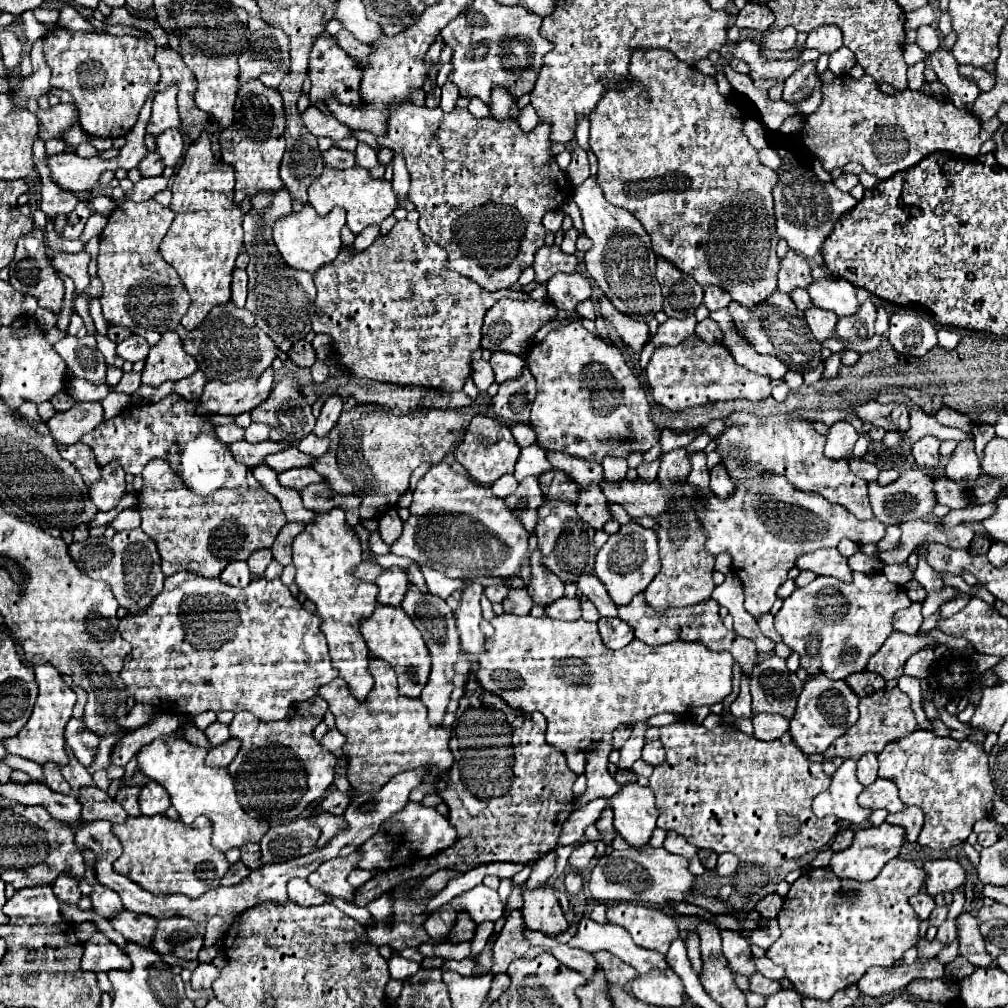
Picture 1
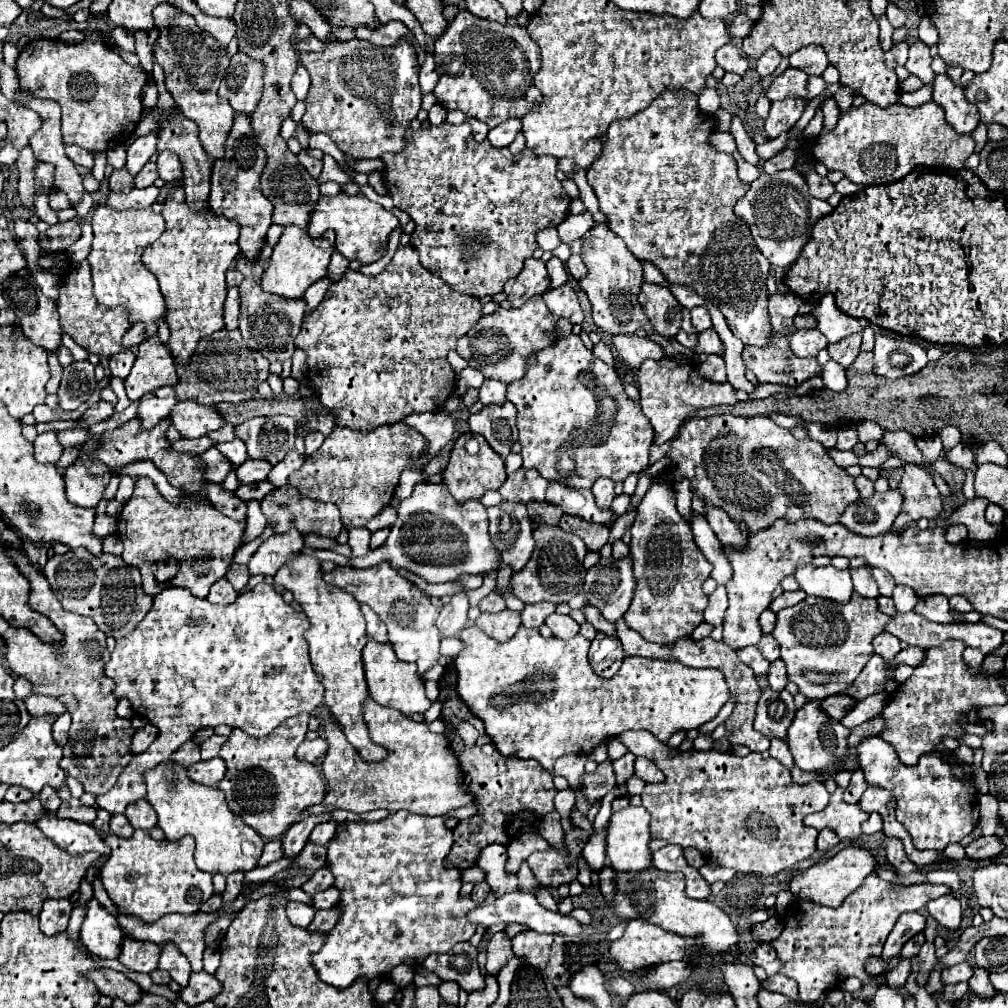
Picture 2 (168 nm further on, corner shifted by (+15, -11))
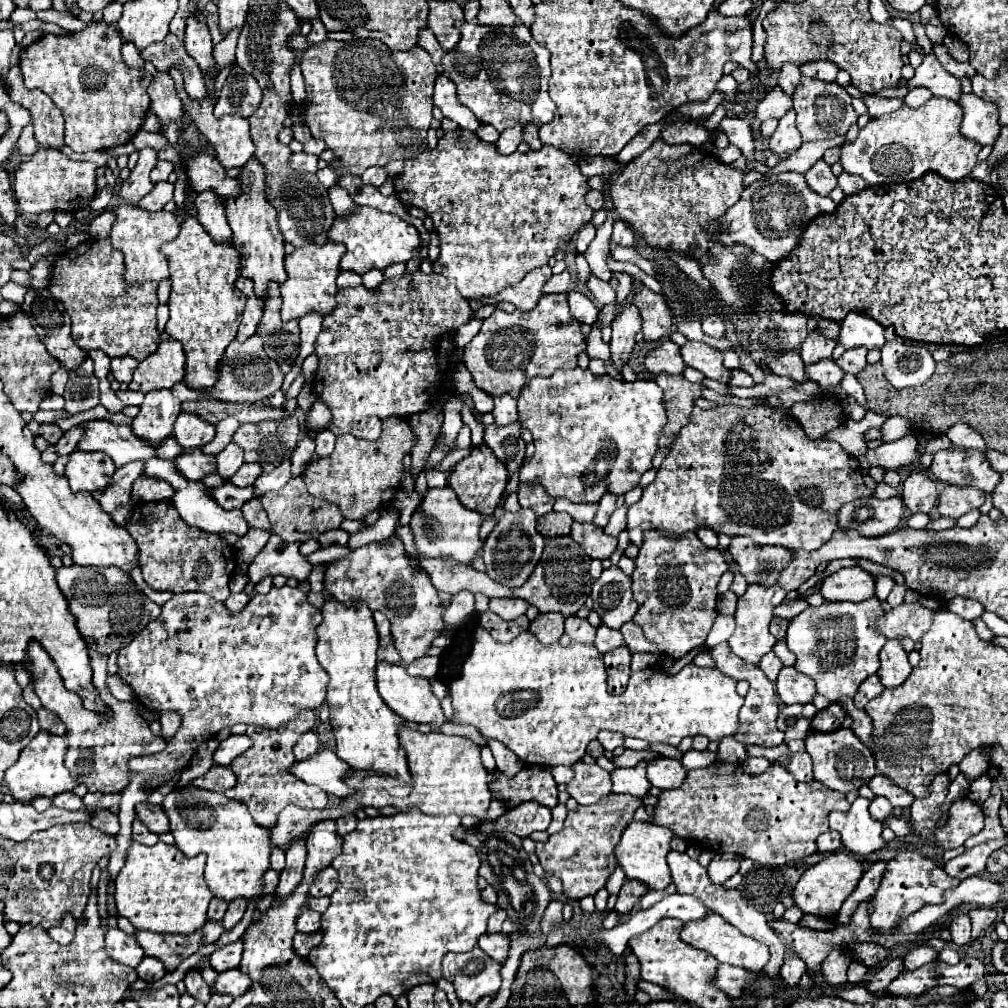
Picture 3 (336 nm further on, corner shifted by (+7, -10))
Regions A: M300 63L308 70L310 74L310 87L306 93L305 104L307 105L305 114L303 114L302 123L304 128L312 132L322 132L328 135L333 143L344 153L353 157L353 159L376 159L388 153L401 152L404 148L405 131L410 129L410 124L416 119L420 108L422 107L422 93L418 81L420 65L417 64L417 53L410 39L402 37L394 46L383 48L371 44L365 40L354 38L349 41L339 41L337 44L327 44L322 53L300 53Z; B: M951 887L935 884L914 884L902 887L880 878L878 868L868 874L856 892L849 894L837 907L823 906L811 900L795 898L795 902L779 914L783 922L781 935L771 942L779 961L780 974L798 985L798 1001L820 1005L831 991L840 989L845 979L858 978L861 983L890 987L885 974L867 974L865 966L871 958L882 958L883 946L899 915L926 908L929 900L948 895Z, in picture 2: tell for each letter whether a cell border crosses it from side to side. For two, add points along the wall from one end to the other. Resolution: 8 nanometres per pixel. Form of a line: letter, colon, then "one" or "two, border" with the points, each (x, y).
A: one
B: one

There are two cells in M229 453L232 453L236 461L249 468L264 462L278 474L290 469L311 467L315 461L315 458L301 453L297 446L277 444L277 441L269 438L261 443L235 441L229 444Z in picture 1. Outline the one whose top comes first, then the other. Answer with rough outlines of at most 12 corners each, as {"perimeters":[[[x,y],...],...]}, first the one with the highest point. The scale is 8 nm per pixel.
{"perimeters":[[[277,441],[229,444],[229,453],[252,468],[270,453],[287,449]],[[297,446],[270,453],[264,458],[278,474],[311,467],[315,458]]]}

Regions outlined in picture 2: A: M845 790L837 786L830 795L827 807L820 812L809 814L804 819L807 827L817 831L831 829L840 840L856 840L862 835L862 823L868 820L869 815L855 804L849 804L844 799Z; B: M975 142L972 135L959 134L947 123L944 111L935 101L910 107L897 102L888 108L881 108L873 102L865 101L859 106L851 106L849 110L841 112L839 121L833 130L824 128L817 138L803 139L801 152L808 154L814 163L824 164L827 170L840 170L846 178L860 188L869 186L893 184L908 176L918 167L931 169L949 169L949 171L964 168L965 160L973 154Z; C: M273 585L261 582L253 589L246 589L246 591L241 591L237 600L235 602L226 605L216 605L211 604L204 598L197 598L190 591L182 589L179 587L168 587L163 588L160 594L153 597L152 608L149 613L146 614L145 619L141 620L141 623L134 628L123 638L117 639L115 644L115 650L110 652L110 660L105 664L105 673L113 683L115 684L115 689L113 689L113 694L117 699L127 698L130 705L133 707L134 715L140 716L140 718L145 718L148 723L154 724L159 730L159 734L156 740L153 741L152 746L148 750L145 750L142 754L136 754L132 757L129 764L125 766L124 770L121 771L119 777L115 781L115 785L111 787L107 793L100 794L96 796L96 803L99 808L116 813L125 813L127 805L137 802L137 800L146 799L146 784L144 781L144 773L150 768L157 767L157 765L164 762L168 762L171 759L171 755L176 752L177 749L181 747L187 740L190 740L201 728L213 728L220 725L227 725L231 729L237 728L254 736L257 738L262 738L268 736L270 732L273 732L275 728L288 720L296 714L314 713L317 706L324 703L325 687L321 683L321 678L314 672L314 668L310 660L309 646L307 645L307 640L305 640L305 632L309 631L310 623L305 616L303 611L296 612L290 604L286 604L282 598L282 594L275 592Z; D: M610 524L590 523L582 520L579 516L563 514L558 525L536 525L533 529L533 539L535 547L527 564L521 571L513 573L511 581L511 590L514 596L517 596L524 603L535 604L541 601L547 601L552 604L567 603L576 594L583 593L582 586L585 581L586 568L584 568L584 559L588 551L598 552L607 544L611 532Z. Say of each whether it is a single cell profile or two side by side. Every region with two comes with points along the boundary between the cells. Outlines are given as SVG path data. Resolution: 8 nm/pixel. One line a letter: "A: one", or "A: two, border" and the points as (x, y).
A: one
B: one
C: one
D: two, border (558, 524), (562, 529), (575, 534), (588, 550)

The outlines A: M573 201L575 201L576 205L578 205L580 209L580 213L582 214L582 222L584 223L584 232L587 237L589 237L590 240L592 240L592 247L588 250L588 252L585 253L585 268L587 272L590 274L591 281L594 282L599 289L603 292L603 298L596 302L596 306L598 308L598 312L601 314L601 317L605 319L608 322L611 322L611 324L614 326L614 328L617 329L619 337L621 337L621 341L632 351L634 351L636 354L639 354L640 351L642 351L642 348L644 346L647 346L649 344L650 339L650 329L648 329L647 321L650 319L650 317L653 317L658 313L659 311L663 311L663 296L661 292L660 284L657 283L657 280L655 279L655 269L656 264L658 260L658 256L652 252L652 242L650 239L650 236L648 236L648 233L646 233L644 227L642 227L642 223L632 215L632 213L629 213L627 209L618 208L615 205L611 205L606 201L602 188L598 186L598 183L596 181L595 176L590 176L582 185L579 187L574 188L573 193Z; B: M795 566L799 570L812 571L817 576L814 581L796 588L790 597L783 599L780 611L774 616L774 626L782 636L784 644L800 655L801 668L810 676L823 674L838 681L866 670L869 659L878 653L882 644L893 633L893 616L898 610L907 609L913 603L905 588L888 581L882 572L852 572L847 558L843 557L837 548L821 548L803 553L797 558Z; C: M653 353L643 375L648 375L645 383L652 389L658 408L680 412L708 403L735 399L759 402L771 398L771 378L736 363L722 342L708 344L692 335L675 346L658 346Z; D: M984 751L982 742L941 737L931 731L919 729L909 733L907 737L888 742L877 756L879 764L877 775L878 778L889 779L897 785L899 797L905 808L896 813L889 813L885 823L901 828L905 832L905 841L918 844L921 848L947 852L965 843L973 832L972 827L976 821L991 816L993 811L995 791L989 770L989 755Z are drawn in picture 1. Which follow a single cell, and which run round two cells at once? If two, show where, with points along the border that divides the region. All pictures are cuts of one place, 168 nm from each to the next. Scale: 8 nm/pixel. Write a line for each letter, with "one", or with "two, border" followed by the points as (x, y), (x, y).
A: two, border (604, 297), (625, 315), (645, 320)
B: two, border (853, 572), (852, 578), (848, 582), (829, 575), (817, 576)
C: one
D: two, border (905, 806), (915, 805), (923, 813), (924, 822), (917, 837), (917, 843)

